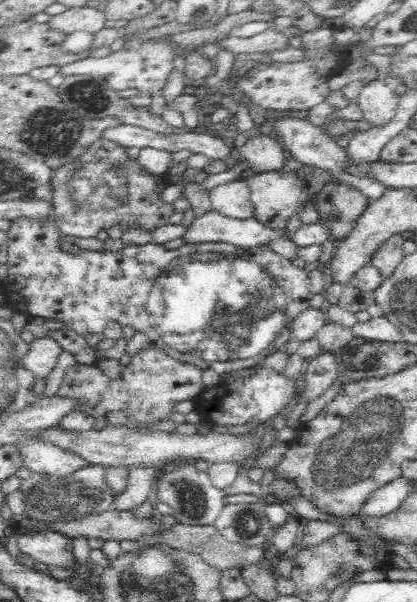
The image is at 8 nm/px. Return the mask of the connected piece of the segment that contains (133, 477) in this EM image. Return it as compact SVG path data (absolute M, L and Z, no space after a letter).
M130 464L126 469L128 471L127 488L109 504L109 507L116 511L130 511L131 508L136 508L142 502L146 502L146 499L153 497L156 478L162 470L141 466L141 464Z

